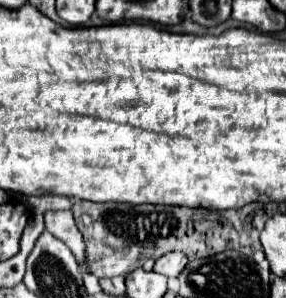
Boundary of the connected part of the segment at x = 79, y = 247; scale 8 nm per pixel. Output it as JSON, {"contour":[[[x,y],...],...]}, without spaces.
{"contour":[[[47,211],[45,213],[45,229],[55,235],[57,239],[61,239],[75,255],[75,259],[79,261],[79,267],[83,269],[85,261],[83,261],[83,237],[75,225],[73,213],[71,211]]]}

